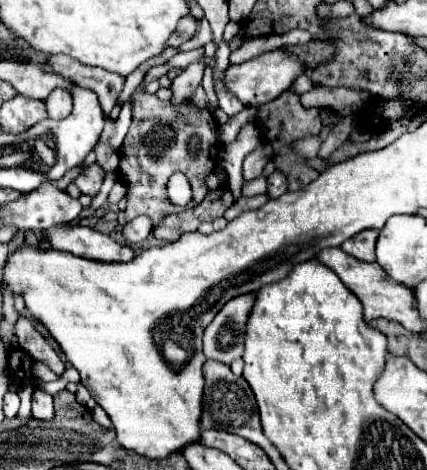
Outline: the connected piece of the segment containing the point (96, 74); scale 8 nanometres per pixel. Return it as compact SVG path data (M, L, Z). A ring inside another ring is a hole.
M50 55L46 59L46 63L42 65L42 69L62 75L64 79L70 79L72 83L76 83L80 87L96 91L106 115L116 105L116 99L124 85L122 77L118 77L110 71L102 71L100 67L86 67L66 55Z

